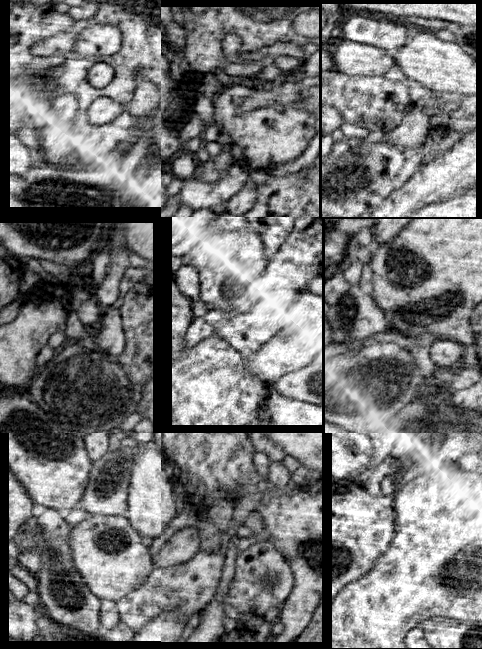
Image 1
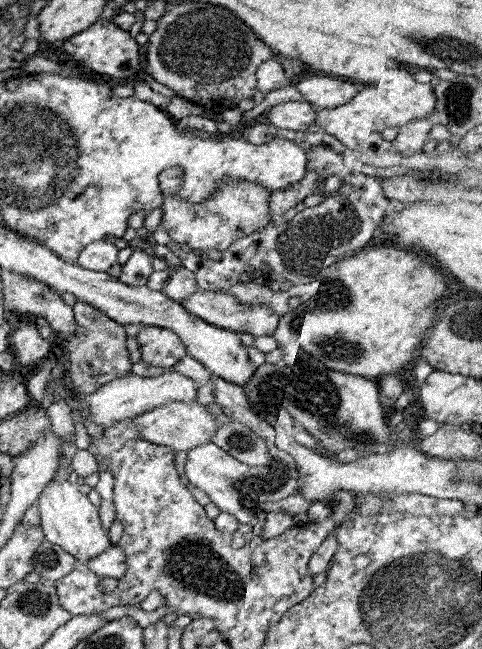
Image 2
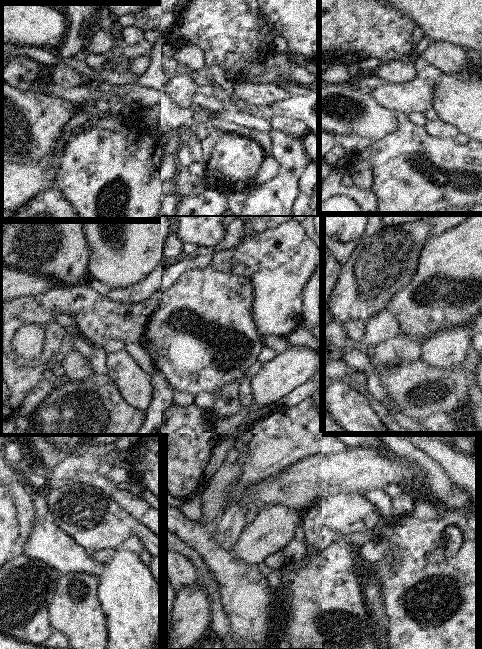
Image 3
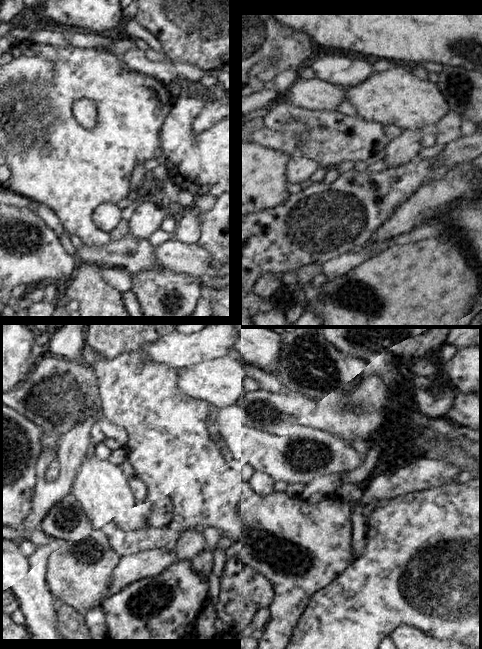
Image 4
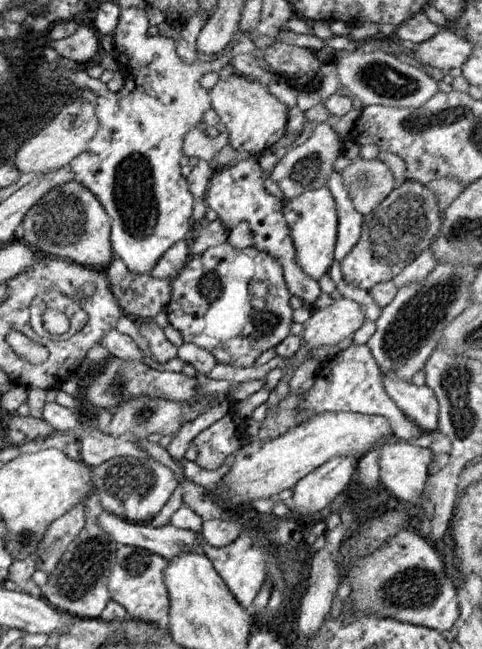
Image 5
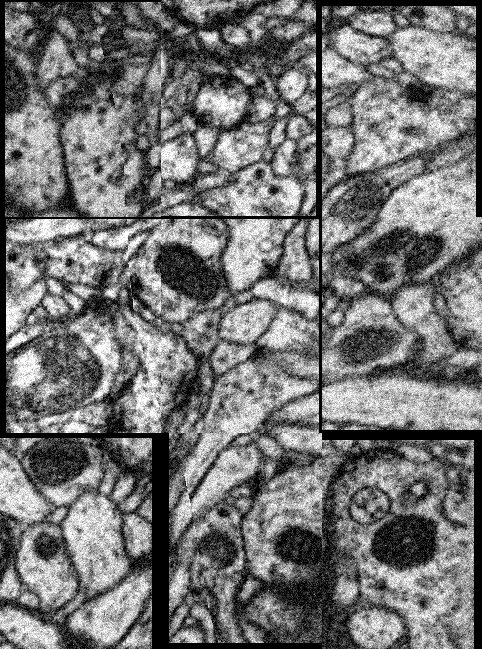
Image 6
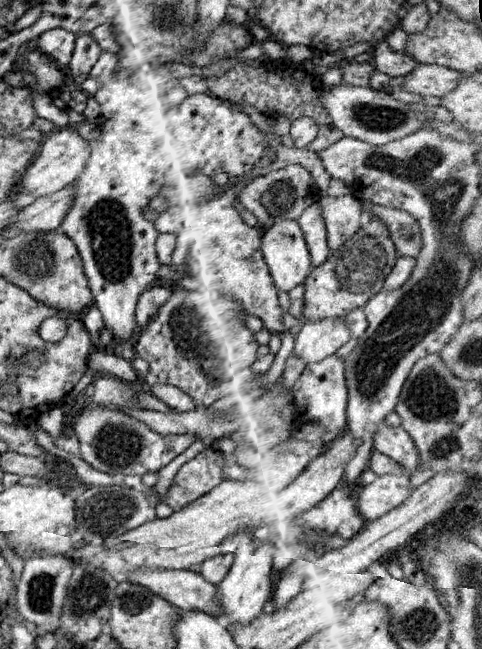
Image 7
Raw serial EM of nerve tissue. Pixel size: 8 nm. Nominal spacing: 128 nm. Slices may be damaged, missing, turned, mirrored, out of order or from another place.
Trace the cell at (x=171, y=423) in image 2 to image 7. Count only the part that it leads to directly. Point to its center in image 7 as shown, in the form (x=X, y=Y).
(x=318, y=341)

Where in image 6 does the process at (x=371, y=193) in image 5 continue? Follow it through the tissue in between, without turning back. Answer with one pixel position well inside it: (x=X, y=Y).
(x=336, y=143)

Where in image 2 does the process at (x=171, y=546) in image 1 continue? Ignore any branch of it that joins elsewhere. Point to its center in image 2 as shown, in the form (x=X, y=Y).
(x=78, y=627)

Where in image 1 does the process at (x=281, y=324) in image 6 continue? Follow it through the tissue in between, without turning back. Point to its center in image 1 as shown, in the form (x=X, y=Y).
(x=309, y=319)

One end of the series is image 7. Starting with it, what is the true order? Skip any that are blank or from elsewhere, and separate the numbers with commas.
7, 5, 3, 6, 1, 4, 2

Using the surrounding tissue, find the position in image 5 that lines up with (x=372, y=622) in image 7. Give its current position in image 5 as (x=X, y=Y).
(x=387, y=587)

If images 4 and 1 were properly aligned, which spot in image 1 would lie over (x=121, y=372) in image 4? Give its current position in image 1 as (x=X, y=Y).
(x=146, y=367)

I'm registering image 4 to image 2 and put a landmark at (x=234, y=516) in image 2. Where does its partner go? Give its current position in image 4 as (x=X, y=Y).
(x=270, y=475)

